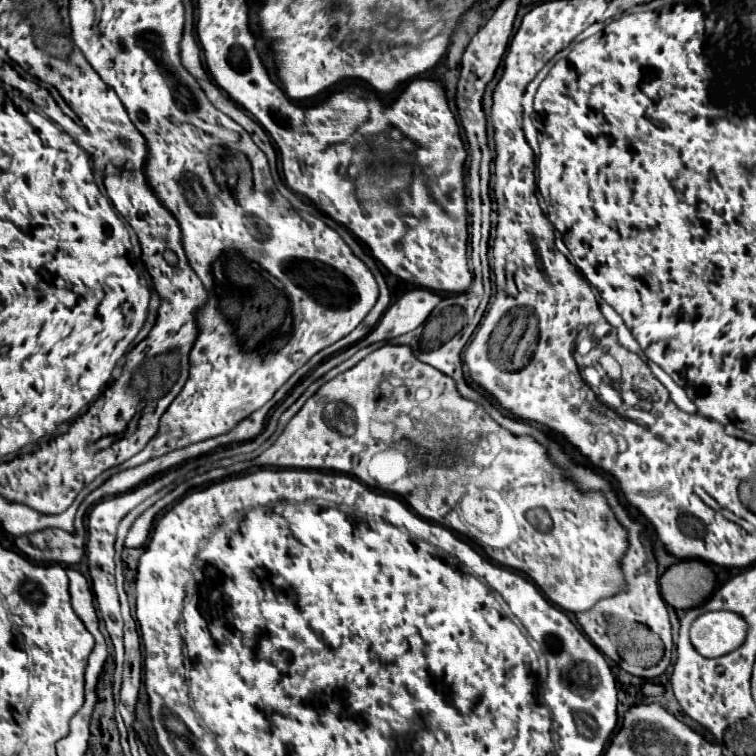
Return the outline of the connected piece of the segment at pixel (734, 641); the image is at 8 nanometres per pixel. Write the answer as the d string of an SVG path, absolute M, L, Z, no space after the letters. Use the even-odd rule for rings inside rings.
M707 612L691 626L691 644L705 658L719 658L745 640L747 624L735 612Z

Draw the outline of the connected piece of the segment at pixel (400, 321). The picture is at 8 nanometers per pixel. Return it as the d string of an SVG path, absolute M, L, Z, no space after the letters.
M415 288L415 290L405 292L393 306L387 308L387 312L381 316L379 324L363 340L359 340L353 346L349 346L347 350L331 356L327 362L327 368L333 368L333 366L345 362L363 346L369 346L369 344L381 342L381 340L389 340L389 338L415 330L417 326L421 326L427 320L427 316L439 302L441 302L441 296L431 290L425 290L425 288Z

